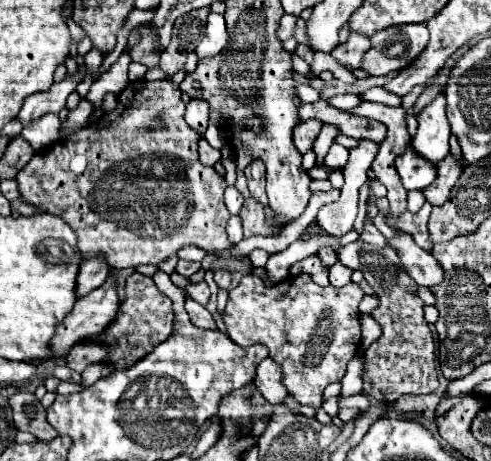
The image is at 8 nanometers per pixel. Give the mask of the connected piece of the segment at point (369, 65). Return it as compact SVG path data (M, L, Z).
M425 23L393 25L371 37L371 49L365 53L361 69L369 75L389 75L407 67L429 41Z

